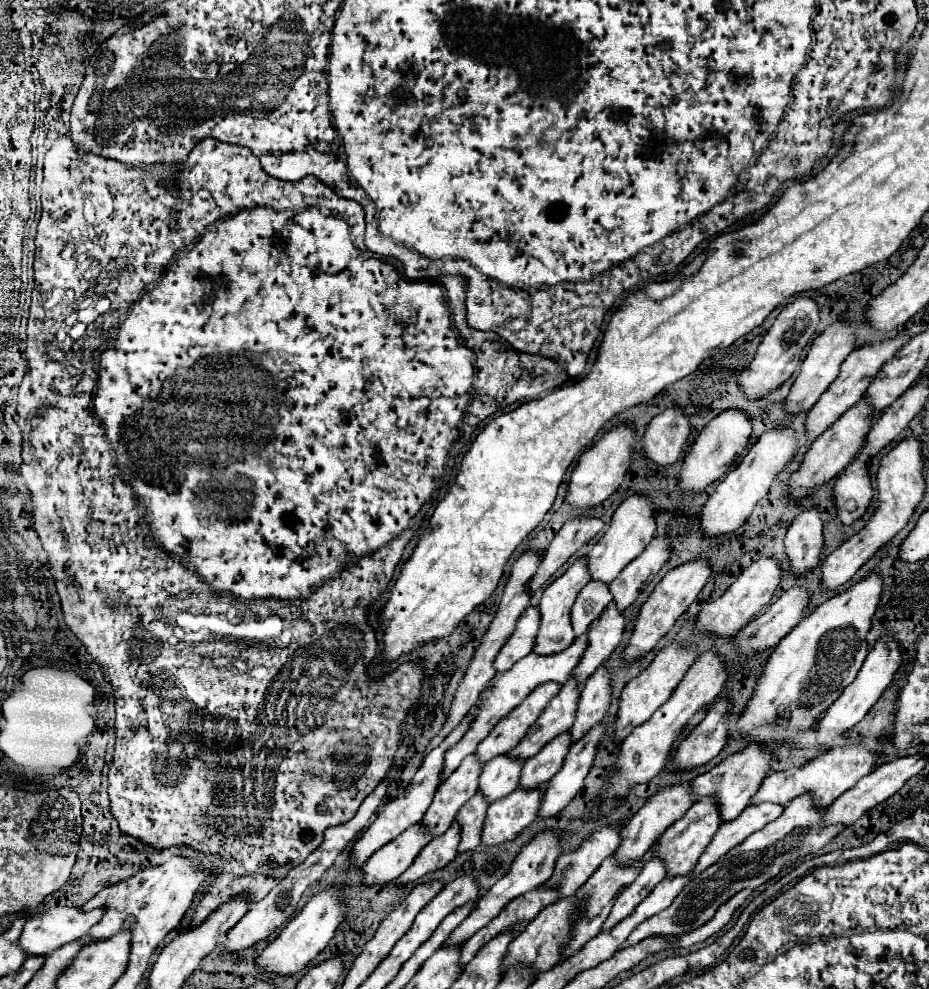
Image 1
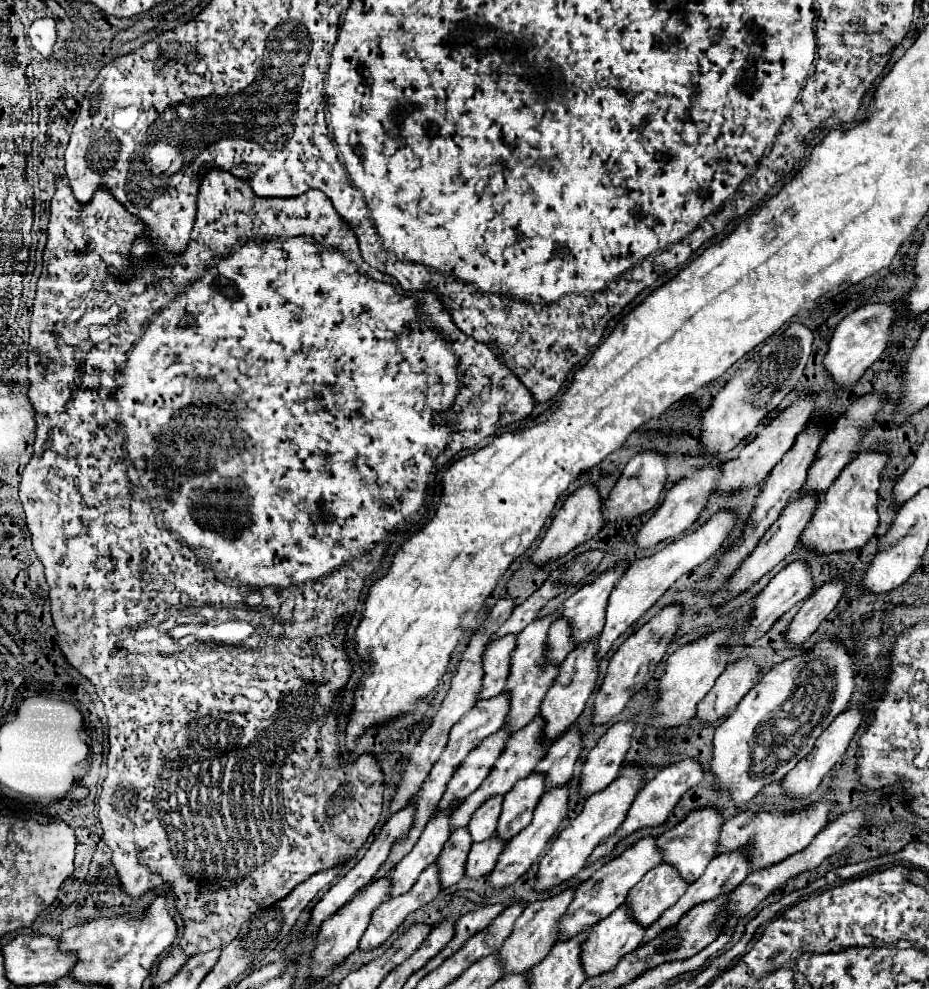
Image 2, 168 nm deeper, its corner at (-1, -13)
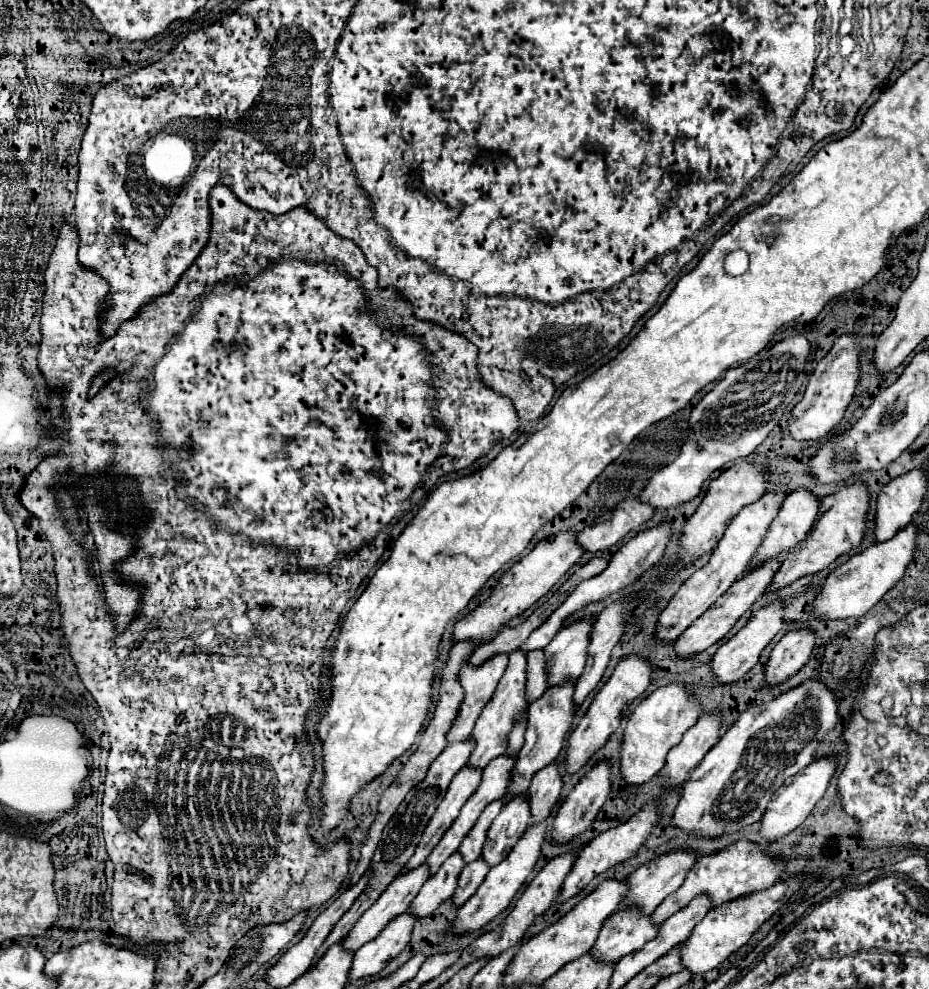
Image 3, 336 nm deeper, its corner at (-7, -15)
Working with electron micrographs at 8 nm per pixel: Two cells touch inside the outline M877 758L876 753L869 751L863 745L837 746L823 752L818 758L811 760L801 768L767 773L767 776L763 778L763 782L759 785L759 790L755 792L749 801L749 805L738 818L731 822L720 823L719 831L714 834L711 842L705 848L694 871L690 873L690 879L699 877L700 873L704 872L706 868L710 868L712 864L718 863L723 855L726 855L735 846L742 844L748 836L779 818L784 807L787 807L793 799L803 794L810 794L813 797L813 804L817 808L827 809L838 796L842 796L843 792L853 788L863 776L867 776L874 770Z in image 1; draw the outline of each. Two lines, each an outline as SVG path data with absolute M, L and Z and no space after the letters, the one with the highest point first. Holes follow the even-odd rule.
M863 745L837 746L823 752L818 758L811 760L801 768L791 768L782 772L770 772L763 778L759 790L755 792L749 805L759 805L762 802L771 802L787 807L793 799L810 794L813 804L817 808L827 809L833 801L842 796L843 792L853 788L863 776L872 772L878 755L869 751Z
M762 802L759 805L747 805L738 818L727 823L720 823L719 831L714 834L711 842L705 848L699 858L694 871L690 873L690 879L699 877L706 868L718 863L723 855L730 852L735 846L739 846L748 836L758 832L783 813L784 806L771 802Z

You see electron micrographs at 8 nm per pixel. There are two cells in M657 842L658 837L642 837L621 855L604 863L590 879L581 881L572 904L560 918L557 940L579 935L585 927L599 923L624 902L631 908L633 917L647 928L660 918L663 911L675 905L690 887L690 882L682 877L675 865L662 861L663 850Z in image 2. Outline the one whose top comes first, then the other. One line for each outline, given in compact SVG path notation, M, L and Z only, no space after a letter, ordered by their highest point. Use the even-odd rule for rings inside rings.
M652 835L642 837L638 842L628 847L621 855L610 859L598 868L590 879L581 881L577 885L575 897L572 904L568 906L568 910L564 916L560 918L559 936L560 938L574 937L579 935L585 927L593 926L599 923L604 917L608 917L612 911L615 911L622 903L626 901L628 892L642 880L648 870L663 863L663 850L659 848L658 837Z
M660 863L648 870L641 881L632 887L626 896L626 904L631 908L633 917L644 925L650 926L660 914L675 905L680 896L690 887L675 865Z

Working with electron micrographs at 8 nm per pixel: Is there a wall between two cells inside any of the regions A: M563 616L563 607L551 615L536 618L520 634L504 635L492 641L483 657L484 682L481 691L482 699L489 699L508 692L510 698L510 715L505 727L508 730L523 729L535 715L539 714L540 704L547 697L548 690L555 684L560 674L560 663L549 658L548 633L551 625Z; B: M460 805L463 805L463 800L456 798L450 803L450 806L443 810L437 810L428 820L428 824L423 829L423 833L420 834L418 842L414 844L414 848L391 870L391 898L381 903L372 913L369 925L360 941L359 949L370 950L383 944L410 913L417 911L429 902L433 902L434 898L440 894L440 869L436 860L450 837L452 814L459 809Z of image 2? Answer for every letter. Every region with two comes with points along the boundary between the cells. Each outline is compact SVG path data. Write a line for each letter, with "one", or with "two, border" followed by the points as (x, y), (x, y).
A: two, border (517, 635), (515, 646), (511, 652), (509, 674), (503, 691)
B: two, border (435, 862), (432, 862), (405, 892), (391, 896)

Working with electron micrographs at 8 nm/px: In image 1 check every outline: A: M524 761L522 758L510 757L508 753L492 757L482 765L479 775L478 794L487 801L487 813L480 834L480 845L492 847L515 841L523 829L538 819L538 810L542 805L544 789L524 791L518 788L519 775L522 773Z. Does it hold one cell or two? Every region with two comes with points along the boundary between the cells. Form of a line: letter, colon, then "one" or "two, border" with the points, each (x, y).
A: two, border (517, 788), (502, 796), (488, 805)

